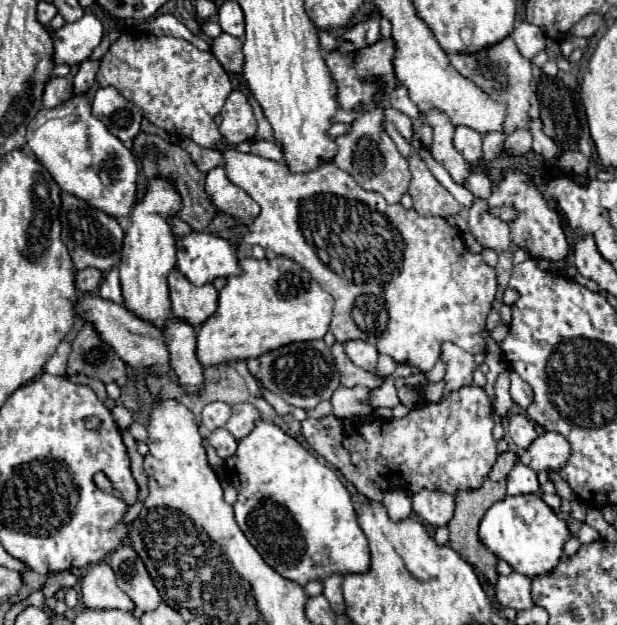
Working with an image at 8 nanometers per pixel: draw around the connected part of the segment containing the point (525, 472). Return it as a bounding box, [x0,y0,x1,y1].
[506,462,538,496]

